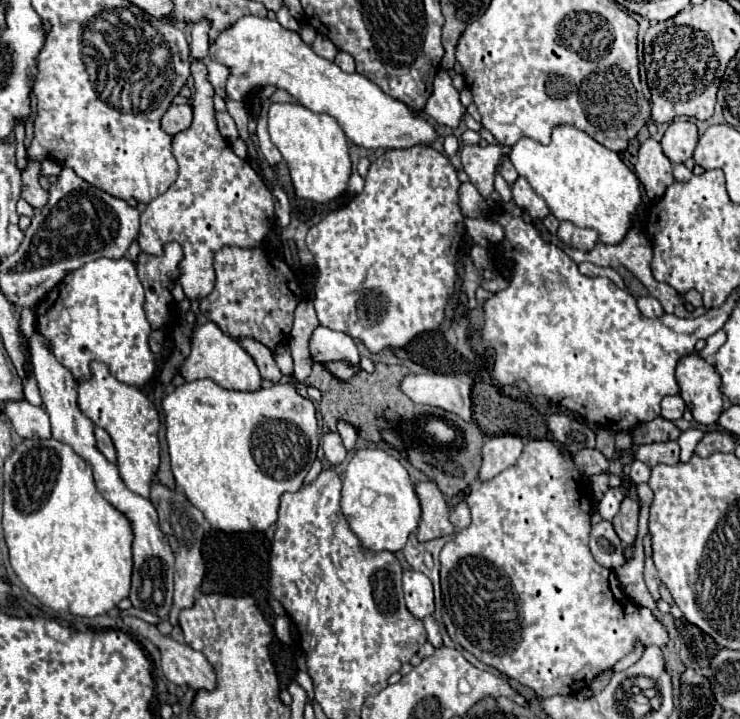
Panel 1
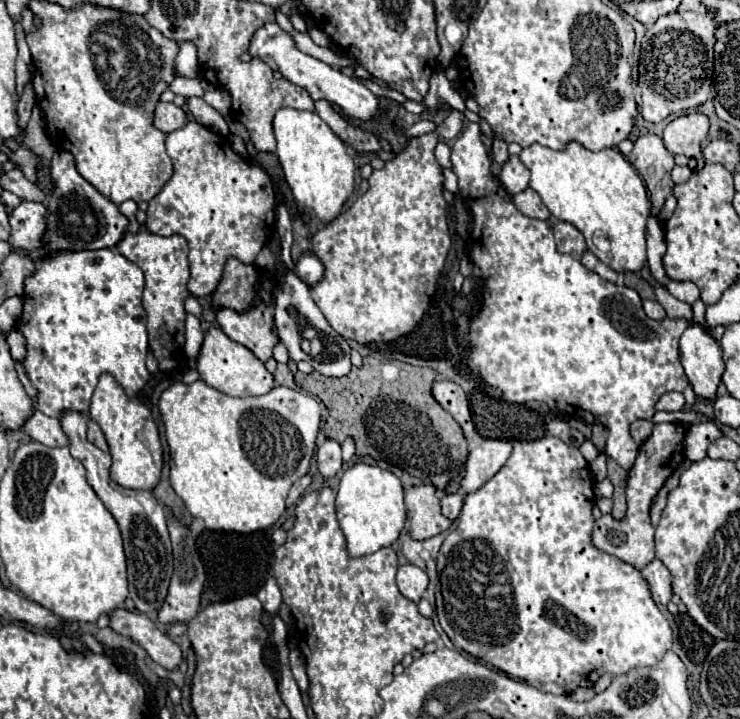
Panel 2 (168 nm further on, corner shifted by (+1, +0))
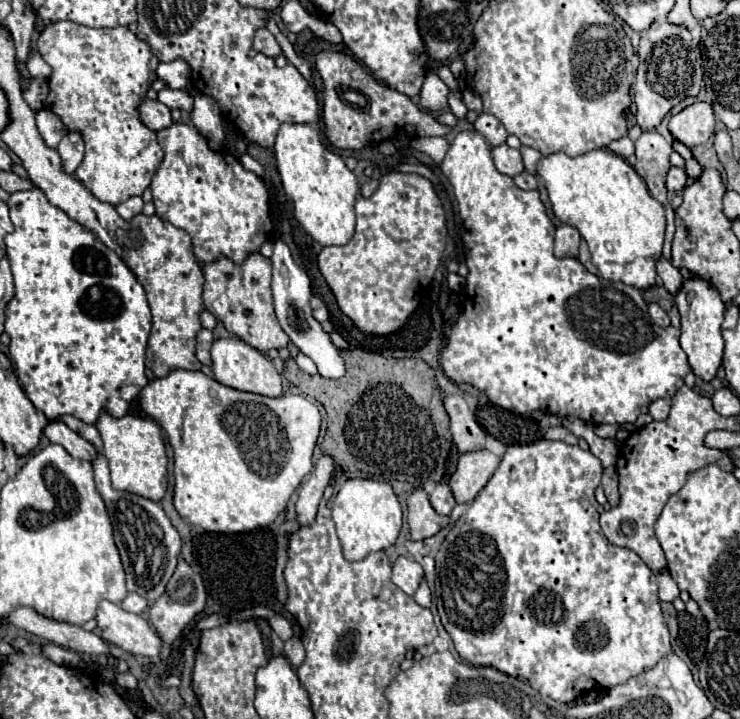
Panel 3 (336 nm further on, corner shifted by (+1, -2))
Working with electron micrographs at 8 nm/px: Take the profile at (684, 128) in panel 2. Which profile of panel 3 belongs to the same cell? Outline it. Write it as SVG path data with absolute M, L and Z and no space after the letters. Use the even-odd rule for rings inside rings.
M696 102L684 108L680 114L670 118L668 130L674 140L690 146L704 144L714 134L714 114L712 106L706 102Z

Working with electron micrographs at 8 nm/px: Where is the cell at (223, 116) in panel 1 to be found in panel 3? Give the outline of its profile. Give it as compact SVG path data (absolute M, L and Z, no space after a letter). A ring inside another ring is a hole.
M170 88L160 90L158 92L158 100L162 104L166 104L168 108L172 108L172 110L178 108L178 110L192 112L192 108L194 108L194 100L192 100L192 96L186 90L170 90Z

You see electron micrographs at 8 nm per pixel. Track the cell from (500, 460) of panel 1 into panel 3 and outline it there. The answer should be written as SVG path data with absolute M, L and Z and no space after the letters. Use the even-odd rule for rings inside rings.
M474 450L462 454L458 460L458 470L450 478L450 488L456 502L472 502L474 496L486 486L500 460L502 458L490 450Z

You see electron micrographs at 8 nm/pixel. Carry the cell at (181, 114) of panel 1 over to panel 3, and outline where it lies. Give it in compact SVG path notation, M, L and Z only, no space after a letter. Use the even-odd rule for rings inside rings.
M144 100L138 110L140 110L142 122L154 132L170 128L174 124L172 116L170 116L170 108L158 100Z

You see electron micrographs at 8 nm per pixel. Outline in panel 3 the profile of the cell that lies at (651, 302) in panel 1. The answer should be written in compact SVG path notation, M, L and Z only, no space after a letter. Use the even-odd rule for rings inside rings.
M648 304L648 314L650 314L650 318L658 324L658 326L668 326L670 324L670 318L668 318L668 314L666 314L666 310L662 310L658 304Z

